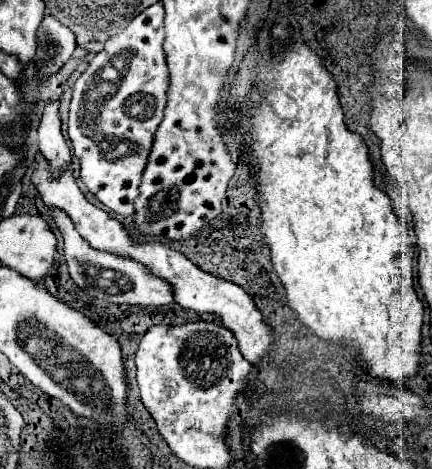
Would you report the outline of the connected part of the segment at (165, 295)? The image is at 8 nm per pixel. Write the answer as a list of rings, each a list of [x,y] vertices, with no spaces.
[[[50,208],[50,212],[64,236],[64,256],[68,262],[70,278],[90,296],[112,304],[136,304],[136,306],[152,306],[152,308],[174,304],[172,284],[160,280],[160,276],[148,272],[148,268],[144,268],[144,264],[136,264],[136,260],[126,260],[116,254],[94,250],[92,246],[86,244],[84,238],[78,236],[72,220],[64,212],[54,208]]]

